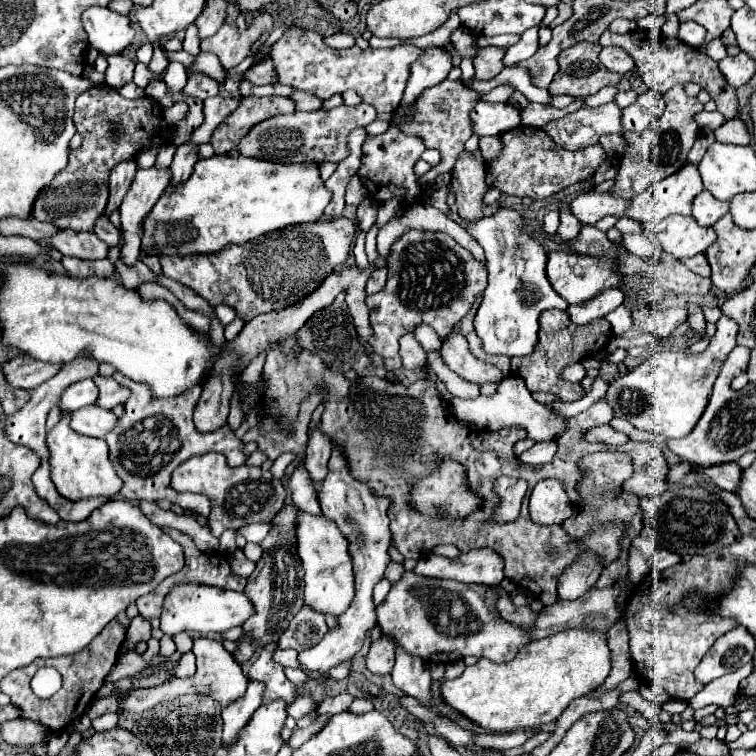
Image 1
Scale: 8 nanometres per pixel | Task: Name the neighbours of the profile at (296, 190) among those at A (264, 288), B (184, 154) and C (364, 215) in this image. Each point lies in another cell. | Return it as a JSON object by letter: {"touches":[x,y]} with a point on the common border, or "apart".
{"A":{"touches":[244,243]},"B":{"touches":[189,176]},"C":"apart"}

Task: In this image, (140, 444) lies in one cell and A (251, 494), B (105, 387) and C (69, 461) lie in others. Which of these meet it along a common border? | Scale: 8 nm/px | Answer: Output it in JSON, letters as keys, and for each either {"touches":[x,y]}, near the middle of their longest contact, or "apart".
{"A":{"touches":[197,492]},"B":{"touches":[124,386]},"C":{"touches":[113,466]}}

